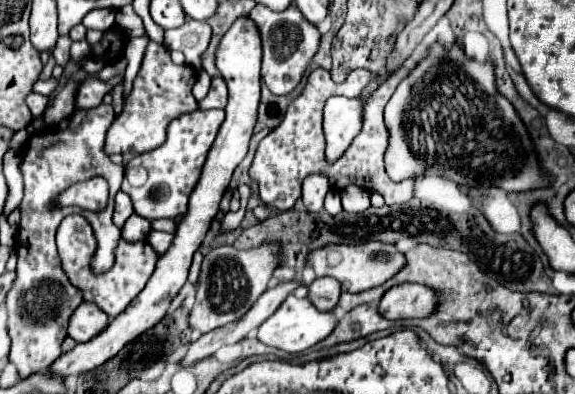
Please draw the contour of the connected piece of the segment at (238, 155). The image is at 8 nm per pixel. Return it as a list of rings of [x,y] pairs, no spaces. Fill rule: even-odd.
[[[241,16],[233,22],[229,32],[223,36],[219,48],[217,48],[217,68],[229,88],[229,104],[225,108],[227,118],[213,142],[213,150],[207,156],[207,162],[203,166],[201,182],[195,186],[191,200],[189,200],[189,210],[183,216],[183,220],[177,226],[175,240],[171,248],[159,258],[157,268],[147,282],[145,290],[131,302],[129,308],[123,310],[121,316],[113,318],[109,328],[95,338],[91,338],[85,344],[77,344],[73,350],[61,354],[53,366],[49,366],[47,374],[57,374],[61,378],[73,376],[73,374],[85,374],[91,372],[93,368],[101,366],[109,358],[113,358],[125,344],[129,344],[133,338],[161,322],[161,318],[167,314],[171,300],[177,296],[181,286],[187,280],[187,272],[191,266],[191,258],[199,244],[205,238],[205,232],[209,230],[211,220],[219,212],[219,202],[229,186],[229,180],[233,176],[233,170],[239,166],[239,162],[245,158],[249,140],[253,136],[253,128],[257,122],[257,106],[259,106],[259,80],[261,80],[261,38],[259,38],[259,28],[249,16]]]

